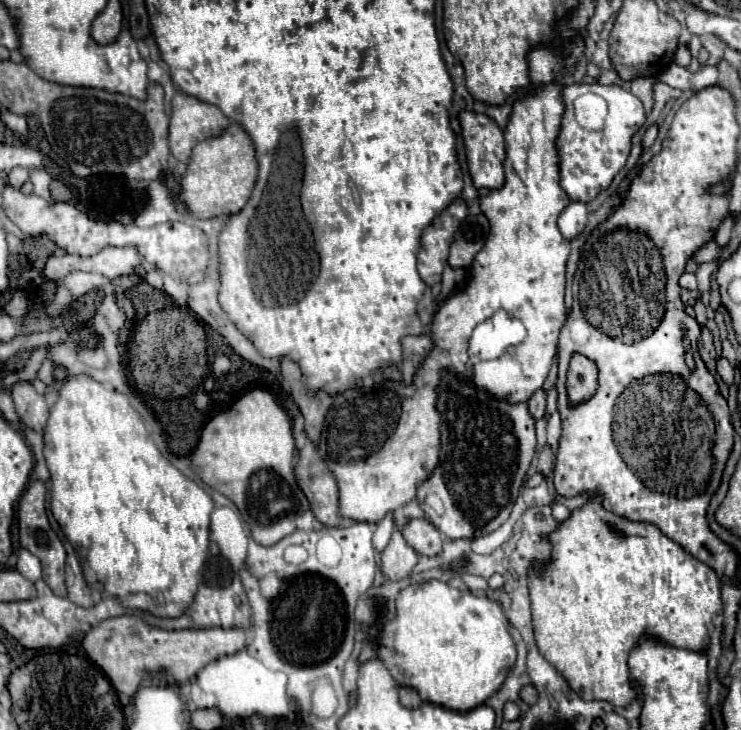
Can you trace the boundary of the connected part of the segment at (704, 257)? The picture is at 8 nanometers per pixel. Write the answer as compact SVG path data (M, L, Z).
M708 241L696 255L694 255L694 259L698 261L698 263L706 263L706 261L714 261L716 257L718 257L718 251L720 251L720 247L716 245L716 241Z

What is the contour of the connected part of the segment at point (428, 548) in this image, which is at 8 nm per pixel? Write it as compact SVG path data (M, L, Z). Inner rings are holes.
M412 519L410 525L406 525L406 541L410 541L420 555L442 553L442 533L428 519Z

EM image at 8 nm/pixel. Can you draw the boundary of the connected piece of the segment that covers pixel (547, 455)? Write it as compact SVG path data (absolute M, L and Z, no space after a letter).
M544 447L540 451L540 457L538 457L538 473L542 473L544 477L548 477L552 473L552 451L550 451L550 447Z

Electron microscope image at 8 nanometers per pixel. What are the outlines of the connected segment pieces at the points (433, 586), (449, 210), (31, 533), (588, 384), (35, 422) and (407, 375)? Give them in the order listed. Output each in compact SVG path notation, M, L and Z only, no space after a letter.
M432 579L426 583L408 585L398 593L396 617L380 627L378 659L386 665L398 685L416 689L422 701L464 713L486 703L504 685L516 663L516 643L508 633L508 619L496 601Z
M456 199L424 229L418 251L418 273L428 287L440 283L450 241L458 225L464 221L466 213L466 203L462 199Z
M32 481L30 487L24 491L20 505L18 505L18 527L20 527L20 545L24 549L28 549L32 555L36 555L42 563L42 579L50 585L50 589L54 589L54 593L58 595L66 595L66 583L64 583L64 561L66 561L66 551L62 541L58 539L58 535L52 531L48 517L46 517L46 509L44 509L44 493L46 487L40 481Z
M574 355L570 369L568 369L568 379L566 379L566 391L568 391L568 401L572 407L588 401L598 389L598 367L592 359L584 355Z
M18 381L12 385L10 389L10 395L14 399L14 405L16 405L16 411L18 415L22 417L22 421L42 433L44 425L46 425L46 419L48 419L48 405L44 401L42 395L38 395L32 387L32 383L28 381Z
M410 335L402 339L402 379L404 383L412 383L414 371L422 363L422 359L432 349L432 339L428 335Z

